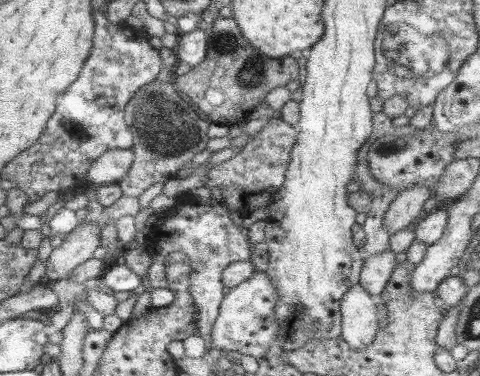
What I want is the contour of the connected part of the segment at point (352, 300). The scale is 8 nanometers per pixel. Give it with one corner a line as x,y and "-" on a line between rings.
361,283
351,287
342,300
342,338
354,349
364,349
380,329
380,308

